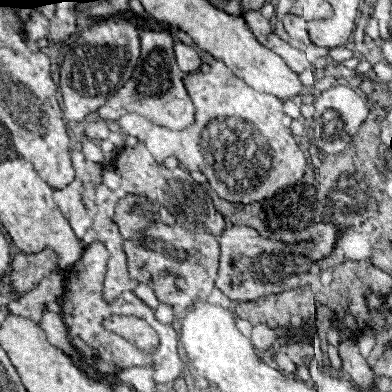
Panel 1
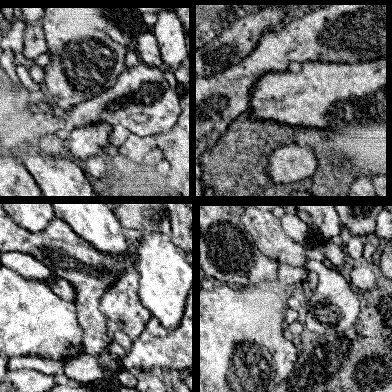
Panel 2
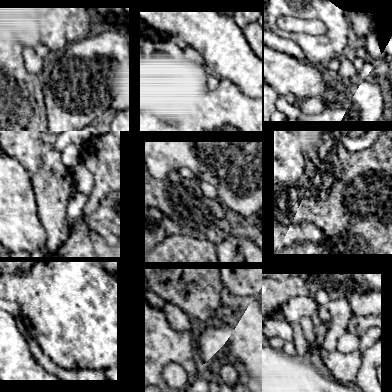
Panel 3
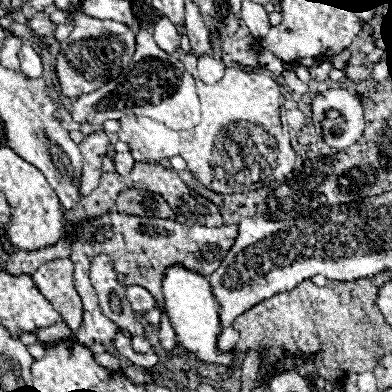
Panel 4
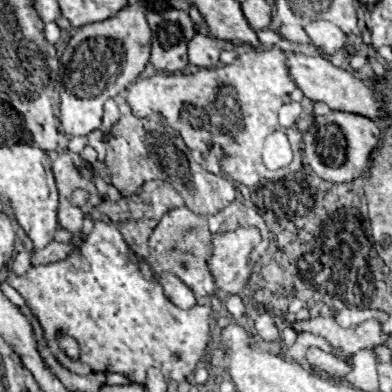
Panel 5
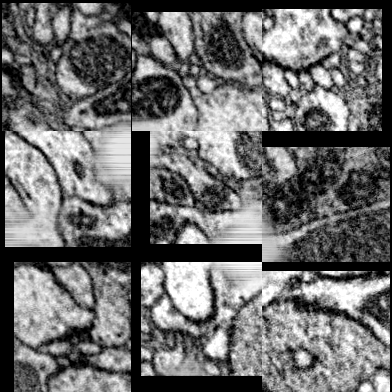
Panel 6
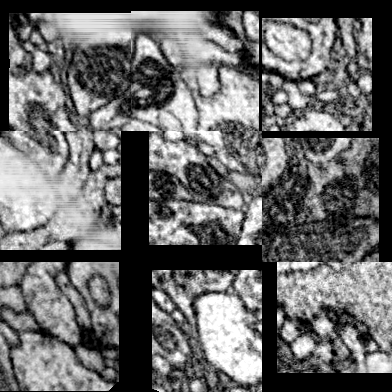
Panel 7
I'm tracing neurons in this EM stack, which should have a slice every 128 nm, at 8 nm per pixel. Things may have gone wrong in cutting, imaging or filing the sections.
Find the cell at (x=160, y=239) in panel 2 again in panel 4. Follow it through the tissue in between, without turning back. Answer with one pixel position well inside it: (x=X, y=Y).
(x=189, y=304)

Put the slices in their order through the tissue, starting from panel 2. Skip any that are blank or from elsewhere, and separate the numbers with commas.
2, 6, 4, 7, 1, 3, 5

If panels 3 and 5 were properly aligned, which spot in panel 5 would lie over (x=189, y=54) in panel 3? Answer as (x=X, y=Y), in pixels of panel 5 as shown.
(x=190, y=29)

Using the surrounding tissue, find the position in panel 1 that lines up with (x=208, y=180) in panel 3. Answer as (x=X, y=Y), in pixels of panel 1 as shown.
(x=205, y=166)

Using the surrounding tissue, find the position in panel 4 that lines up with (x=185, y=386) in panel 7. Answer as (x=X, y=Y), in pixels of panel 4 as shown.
(x=164, y=378)

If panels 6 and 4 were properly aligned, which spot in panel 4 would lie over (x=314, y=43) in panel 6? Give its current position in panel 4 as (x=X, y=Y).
(x=325, y=34)

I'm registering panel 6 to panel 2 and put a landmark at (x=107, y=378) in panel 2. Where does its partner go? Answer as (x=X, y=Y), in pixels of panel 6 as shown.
(x=124, y=370)

